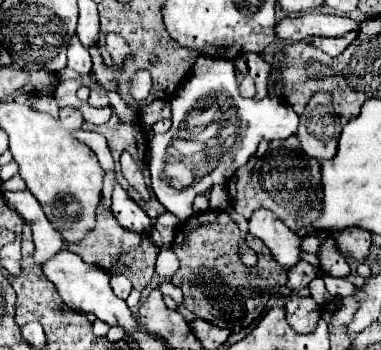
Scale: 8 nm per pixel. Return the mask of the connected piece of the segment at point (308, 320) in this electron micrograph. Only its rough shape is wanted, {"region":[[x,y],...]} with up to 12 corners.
{"region":[[290,295],[286,319],[296,333],[310,333],[320,319],[312,297]]}

